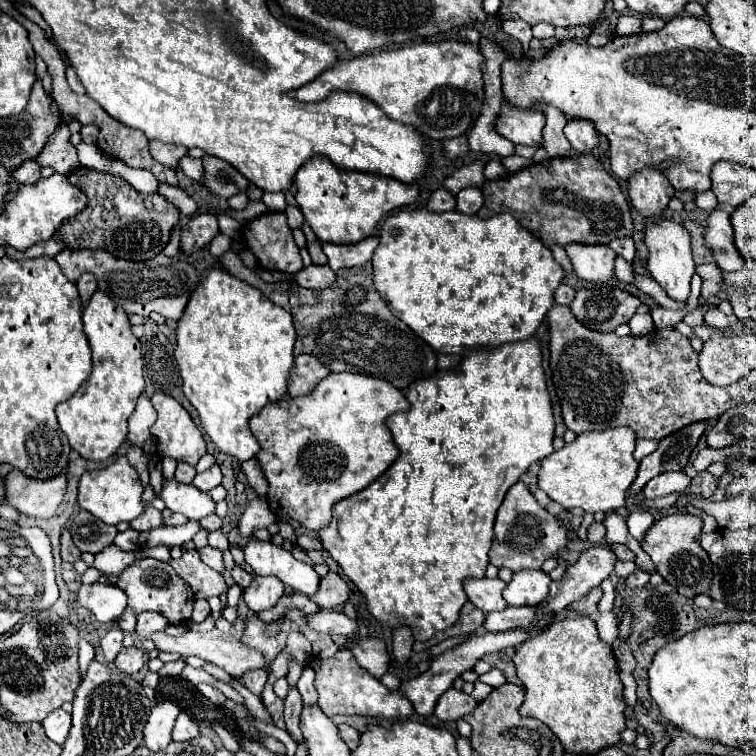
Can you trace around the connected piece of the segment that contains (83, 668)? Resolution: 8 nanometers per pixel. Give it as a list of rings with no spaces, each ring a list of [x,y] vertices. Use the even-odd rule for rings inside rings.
[[[81,640],[81,648],[79,648],[79,674],[81,674],[81,678],[85,678],[91,660],[95,660],[95,648],[87,640]]]

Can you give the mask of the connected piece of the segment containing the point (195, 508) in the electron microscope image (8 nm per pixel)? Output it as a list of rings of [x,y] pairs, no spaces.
[[[175,478],[165,480],[159,498],[173,512],[185,514],[189,520],[201,520],[215,510],[215,502],[209,494],[197,490],[193,484],[177,482]]]

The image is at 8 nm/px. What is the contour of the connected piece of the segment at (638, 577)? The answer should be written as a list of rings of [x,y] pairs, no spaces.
[[[635,570],[631,576],[627,576],[625,582],[627,582],[627,588],[629,588],[629,590],[641,588],[641,586],[645,586],[645,584],[649,582],[649,574],[643,572],[643,570]]]

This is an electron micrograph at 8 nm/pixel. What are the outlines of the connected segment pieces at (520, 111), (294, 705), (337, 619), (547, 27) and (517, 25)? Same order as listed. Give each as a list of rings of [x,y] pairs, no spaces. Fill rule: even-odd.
[[[503,98],[501,112],[497,116],[497,132],[515,144],[539,144],[541,130],[545,126],[545,116],[537,106],[519,108],[511,106],[509,100]]]
[[[289,688],[287,698],[285,698],[285,724],[287,724],[287,732],[293,736],[295,742],[301,740],[301,730],[299,730],[299,714],[301,714],[301,694],[299,690]]]
[[[319,610],[315,614],[305,616],[305,624],[315,630],[329,636],[351,636],[357,632],[357,622],[347,618],[343,612],[333,610]]]
[[[537,22],[533,26],[533,36],[535,38],[551,38],[553,32],[555,32],[555,26],[549,24],[549,22]]]
[[[503,20],[503,30],[509,36],[517,38],[523,46],[527,46],[531,42],[531,38],[533,38],[531,36],[531,26],[525,24],[525,22],[521,22],[521,20]]]

